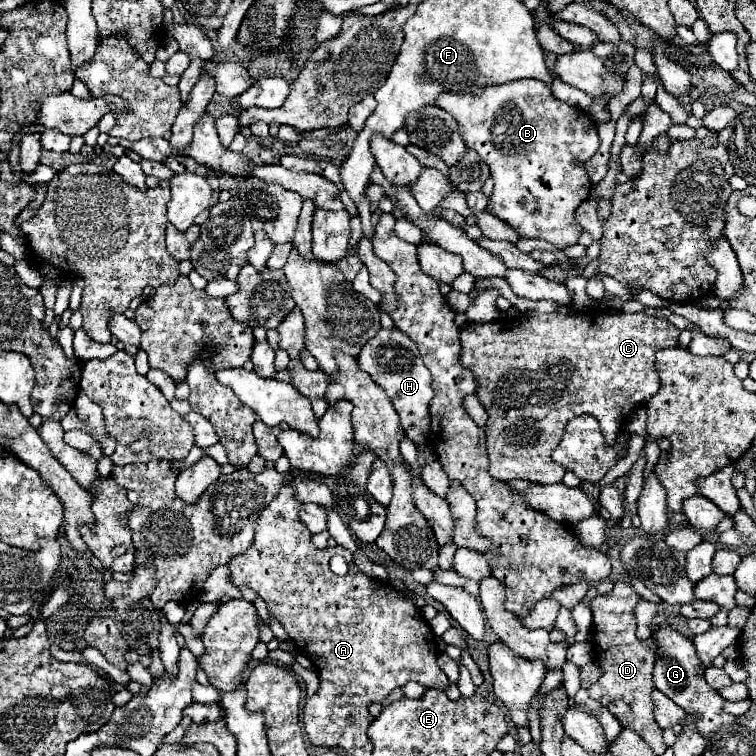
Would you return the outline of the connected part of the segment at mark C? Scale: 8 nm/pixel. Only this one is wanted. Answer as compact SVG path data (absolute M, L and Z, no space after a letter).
M573 312L573 314L539 314L539 316L521 316L521 318L501 318L495 322L487 322L487 324L465 324L461 328L461 364L465 368L469 368L475 376L477 382L477 398L479 402L483 402L489 420L485 426L485 434L487 434L487 452L489 452L489 474L495 480L507 482L513 478L523 478L535 484L557 484L563 480L563 468L559 464L555 464L551 460L551 452L559 446L563 432L565 432L565 424L569 422L569 418L575 418L579 414L591 414L599 420L601 430L607 438L607 442L615 442L615 438L621 434L629 414L633 412L633 408L643 406L653 394L657 394L659 390L659 376L655 370L655 352L663 350L663 348L673 348L679 346L679 328L673 326L669 320L665 318L657 318L657 316L649 316L645 312L635 312L635 314L627 314L627 312Z

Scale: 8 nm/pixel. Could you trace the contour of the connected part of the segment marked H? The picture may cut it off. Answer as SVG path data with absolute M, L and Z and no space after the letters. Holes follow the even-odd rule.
M381 328L379 334L375 338L371 338L371 342L367 342L361 350L361 354L357 356L357 362L359 366L387 392L387 396L391 398L395 410L399 412L401 416L401 424L407 432L407 438L411 442L415 442L417 446L425 444L427 442L427 434L431 430L431 416L429 416L429 402L433 398L433 390L431 390L431 374L429 370L425 368L421 356L417 354L415 350L415 342L403 334L401 330L393 328L393 330L385 330ZM383 348L397 348L389 358L385 358L383 354L379 356L379 352L383 352Z

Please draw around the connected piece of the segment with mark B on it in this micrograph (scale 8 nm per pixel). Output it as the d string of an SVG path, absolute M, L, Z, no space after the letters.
M515 80L499 86L487 86L473 94L443 92L437 102L439 108L455 116L459 122L459 134L465 144L489 164L495 188L487 210L507 222L519 238L539 238L553 244L557 250L565 250L579 242L583 228L575 220L577 206L589 198L591 180L585 170L585 162L597 152L599 136L595 122L581 108L573 108L551 94L551 88L539 80Z

